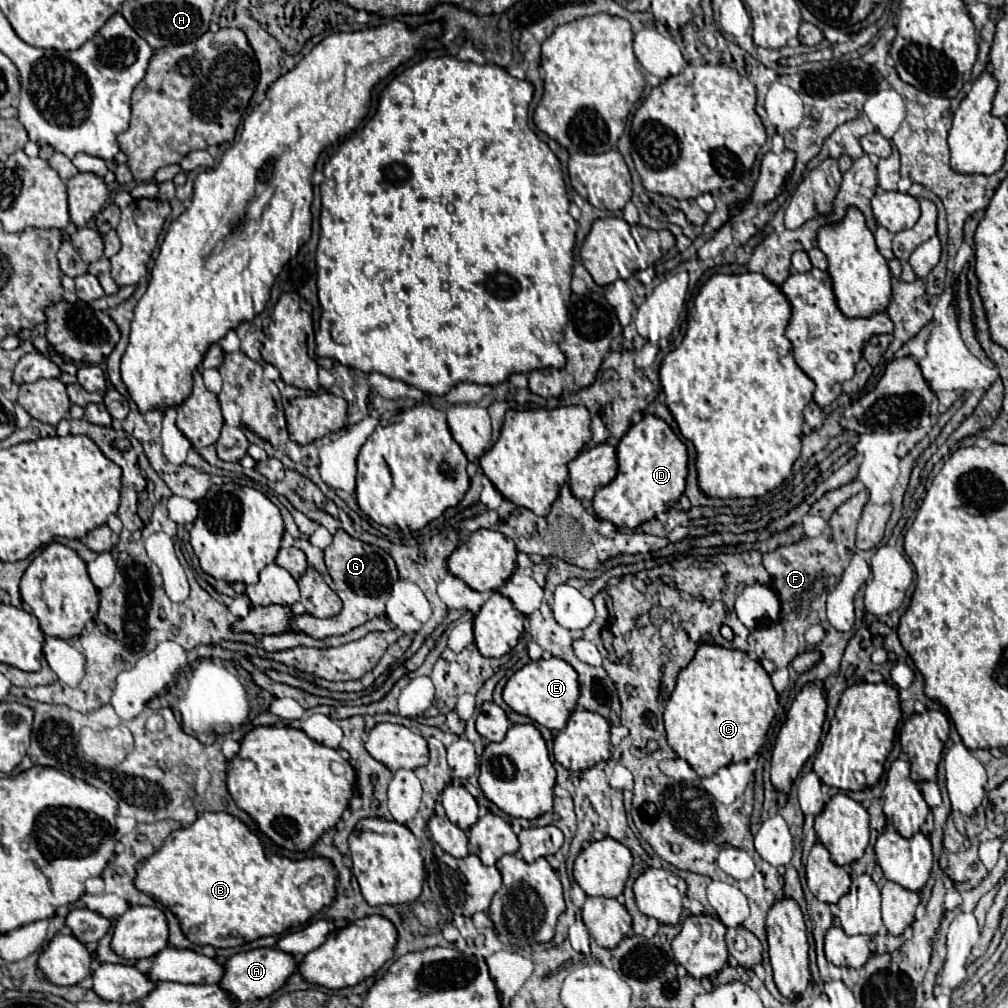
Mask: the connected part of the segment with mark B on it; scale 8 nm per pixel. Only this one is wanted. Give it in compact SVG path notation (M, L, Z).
M202 811L188 827L172 831L164 845L152 853L140 867L136 867L136 889L152 895L158 903L168 907L180 921L182 933L196 945L212 947L240 947L254 939L280 936L288 929L306 925L322 907L332 905L336 897L336 871L328 859L290 861L268 853L260 839L236 817L228 813Z

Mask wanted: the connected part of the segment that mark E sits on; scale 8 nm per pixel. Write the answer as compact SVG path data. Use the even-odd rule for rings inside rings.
M552 655L524 665L520 671L516 671L508 679L508 683L504 685L504 691L502 691L504 703L514 713L526 715L550 731L562 731L566 727L566 721L576 707L578 695L580 695L578 673L564 659L558 659Z

